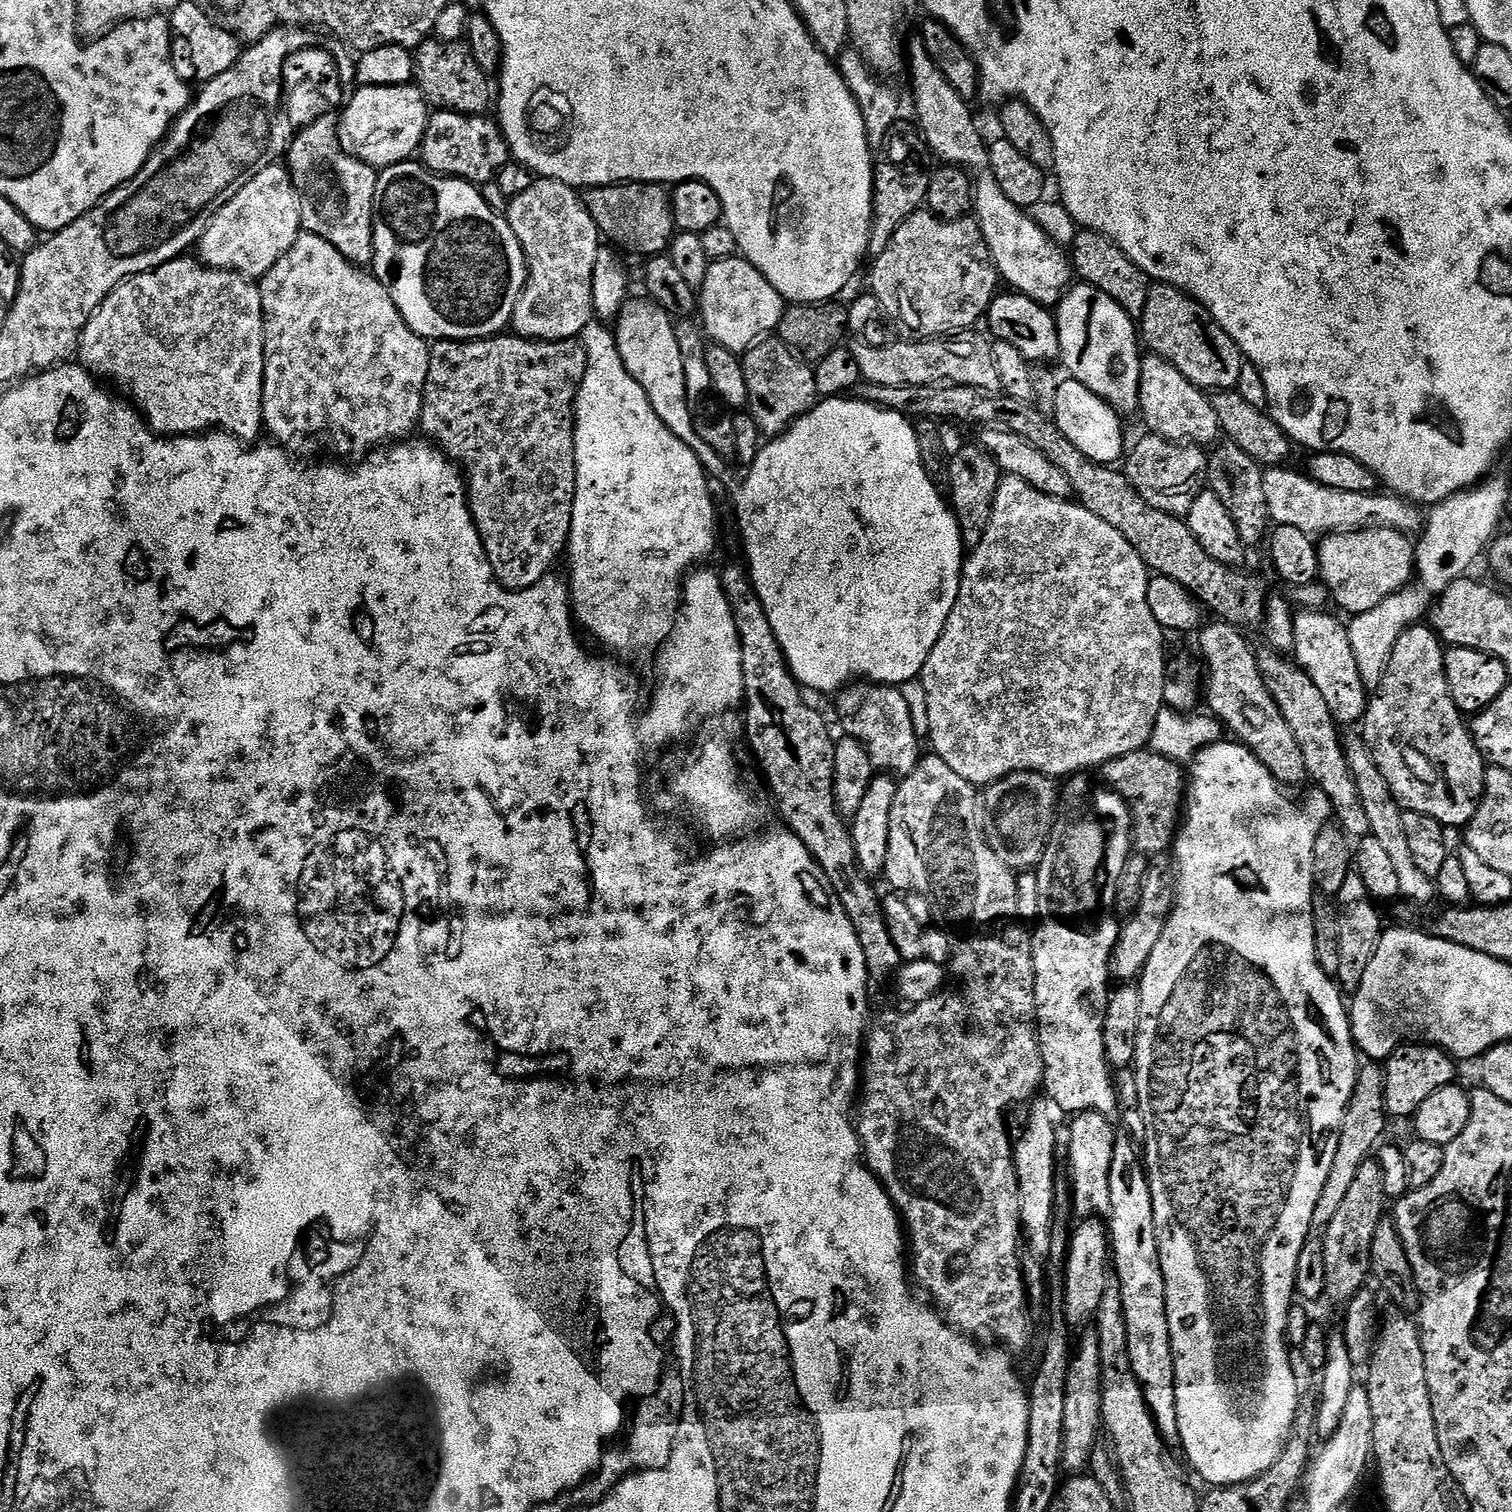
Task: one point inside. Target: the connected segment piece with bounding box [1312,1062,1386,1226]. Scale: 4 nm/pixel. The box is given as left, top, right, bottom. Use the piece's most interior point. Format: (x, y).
(1364, 1123)

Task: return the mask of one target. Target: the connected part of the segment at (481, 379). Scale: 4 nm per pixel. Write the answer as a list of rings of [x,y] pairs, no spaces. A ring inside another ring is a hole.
[[[515,334],[489,336],[486,340],[437,340],[428,354],[428,377],[424,387],[424,405],[419,427],[429,441],[435,442],[440,451],[447,454],[466,473],[466,499],[472,514],[472,522],[480,535],[484,559],[492,568],[492,575],[501,588],[521,592],[533,588],[539,580],[549,575],[556,555],[561,555],[566,533],[572,522],[572,502],[576,494],[574,479],[574,409],[576,393],[588,369],[588,353],[579,339],[574,340],[526,340]]]

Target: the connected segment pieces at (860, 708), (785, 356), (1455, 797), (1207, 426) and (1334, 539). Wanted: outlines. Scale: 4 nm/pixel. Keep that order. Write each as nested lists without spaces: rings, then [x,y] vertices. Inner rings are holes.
[[[848,686],[838,695],[838,714],[843,720],[843,732],[857,740],[867,750],[873,771],[887,772],[898,778],[909,776],[922,756],[907,696],[896,686]]]
[[[773,340],[753,345],[742,358],[748,394],[746,412],[757,430],[768,440],[780,436],[793,421],[815,407],[819,395],[813,369],[802,363],[783,341]]]
[[[1413,626],[1405,629],[1408,636],[1401,633],[1404,640],[1398,638],[1400,648],[1394,645],[1396,656],[1390,654],[1392,668],[1387,665],[1383,669],[1388,672],[1388,680],[1384,681],[1384,692],[1380,692],[1380,700],[1376,704],[1368,704],[1372,712],[1365,709],[1368,715],[1368,744],[1372,744],[1372,752],[1376,752],[1375,771],[1380,771],[1382,779],[1388,783],[1392,796],[1401,804],[1401,809],[1409,812],[1420,812],[1424,816],[1433,816],[1442,826],[1449,829],[1465,826],[1469,823],[1476,809],[1477,801],[1482,795],[1482,781],[1486,776],[1486,760],[1476,741],[1464,740],[1460,732],[1452,736],[1448,728],[1444,728],[1444,704],[1453,698],[1449,695],[1449,680],[1444,671],[1445,645],[1431,627]]]
[[[1148,354],[1143,357],[1140,370],[1139,413],[1145,419],[1147,428],[1153,435],[1169,440],[1185,439],[1186,430],[1182,425],[1193,422],[1197,426],[1196,434],[1212,441],[1219,437],[1220,426],[1217,412],[1214,410],[1209,397],[1201,389],[1193,386],[1177,369],[1175,364],[1169,364],[1161,356]]]
[[[1389,528],[1358,531],[1350,535],[1328,534],[1318,544],[1318,576],[1324,588],[1327,589],[1327,595],[1332,600],[1336,599],[1337,606],[1345,608],[1348,614],[1374,610],[1384,599],[1390,598],[1391,595],[1394,595],[1401,589],[1407,589],[1413,583],[1413,549],[1413,541],[1407,535]]]

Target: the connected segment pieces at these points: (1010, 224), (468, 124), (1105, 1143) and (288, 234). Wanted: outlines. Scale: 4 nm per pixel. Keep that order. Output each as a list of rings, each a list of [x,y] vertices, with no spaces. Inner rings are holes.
[[[998,181],[975,182],[972,192],[972,210],[976,212],[980,237],[1003,283],[1005,280],[1013,291],[1030,297],[1041,307],[1058,305],[1072,280],[1072,268],[1063,247],[1053,242],[1021,207],[1008,200]]]
[[[443,110],[433,113],[418,149],[424,167],[433,175],[454,177],[475,186],[491,183],[500,169],[507,165],[510,153],[498,124],[489,124],[486,119],[485,115],[464,115]]]
[[[1079,1112],[1069,1122],[1068,1134],[1068,1183],[1070,1191],[1070,1208],[1075,1217],[1086,1219],[1086,1212],[1092,1218],[1101,1215],[1110,1207],[1109,1170],[1113,1158],[1116,1132],[1109,1121],[1097,1113]],[[1102,1211],[1102,1213],[1100,1213]]]
[[[283,163],[271,164],[261,167],[255,174],[249,176],[211,213],[212,221],[200,236],[200,248],[204,251],[202,260],[207,267],[234,272],[237,276],[245,278],[265,276],[274,266],[274,262],[278,262],[278,258],[282,258],[282,254],[286,254],[290,246],[294,246],[294,242],[302,235],[299,194],[296,192],[292,175]]]

